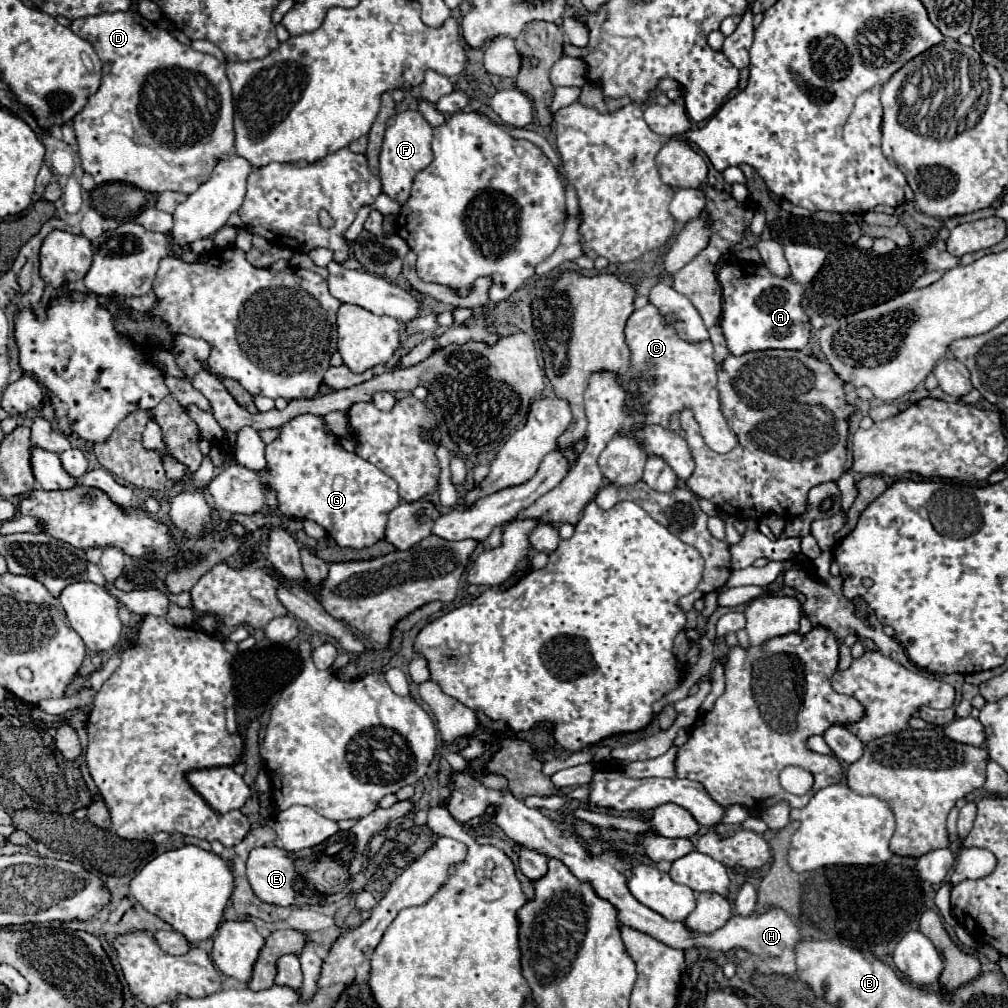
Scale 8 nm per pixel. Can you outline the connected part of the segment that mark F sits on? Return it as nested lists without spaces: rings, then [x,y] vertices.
[[[418,111],[398,113],[390,123],[390,127],[386,129],[380,151],[380,179],[382,179],[382,191],[398,205],[404,205],[408,201],[416,173],[430,165],[432,161],[430,141],[432,141],[432,127]]]

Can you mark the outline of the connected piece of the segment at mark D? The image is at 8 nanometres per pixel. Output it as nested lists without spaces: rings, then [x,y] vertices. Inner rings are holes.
[[[136,7],[122,13],[102,13],[94,17],[74,19],[70,29],[80,29],[78,35],[92,41],[100,61],[104,61],[100,89],[88,99],[86,107],[74,117],[72,123],[80,147],[82,169],[90,173],[98,185],[108,181],[122,181],[150,193],[180,191],[190,195],[210,179],[220,159],[226,159],[235,153],[234,101],[224,63],[220,63],[212,55],[182,45],[168,31],[144,19]],[[104,113],[114,113],[128,119],[134,129],[132,139],[142,147],[124,149],[122,145],[108,145],[98,131]]]

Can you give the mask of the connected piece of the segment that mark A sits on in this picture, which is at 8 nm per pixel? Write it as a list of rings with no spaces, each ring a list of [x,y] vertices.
[[[724,263],[716,273],[722,285],[722,331],[732,355],[764,349],[804,349],[810,339],[810,317],[802,305],[804,287],[788,277],[778,277],[766,265]]]

